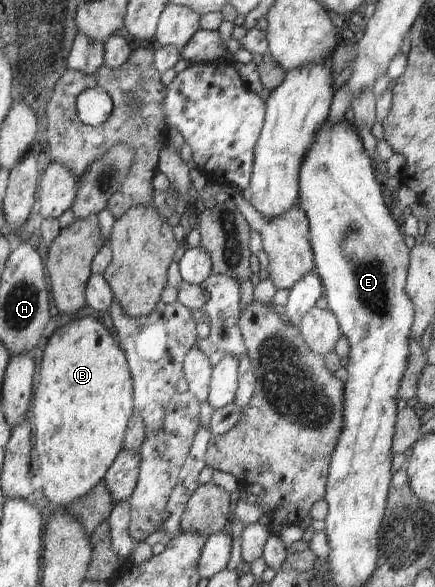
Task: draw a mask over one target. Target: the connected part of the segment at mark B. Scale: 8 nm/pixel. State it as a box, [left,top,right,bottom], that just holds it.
[31,315,135,509]

